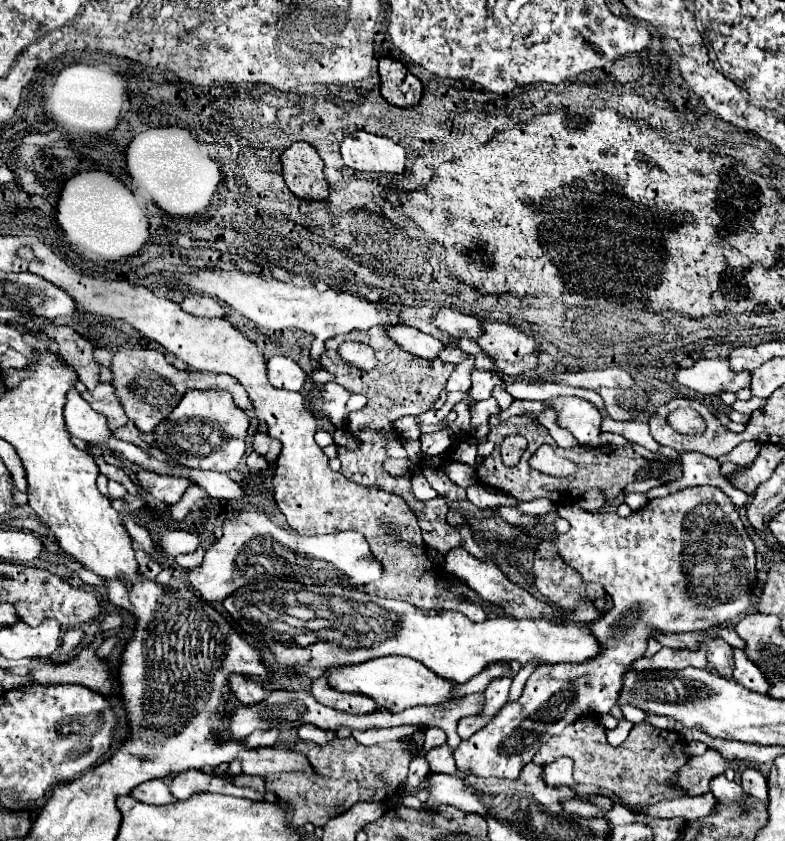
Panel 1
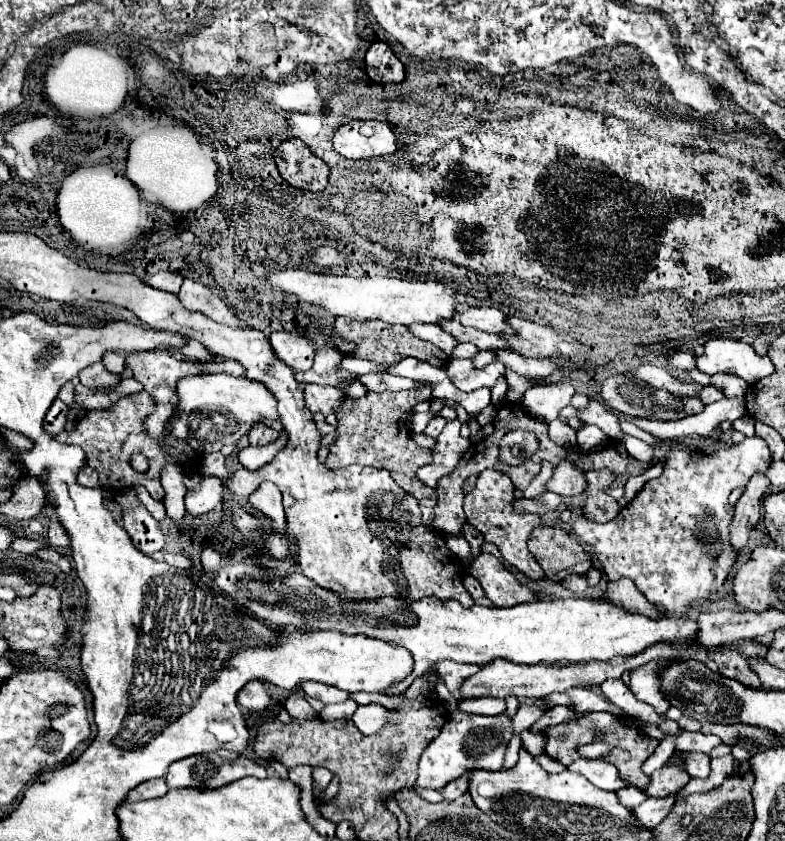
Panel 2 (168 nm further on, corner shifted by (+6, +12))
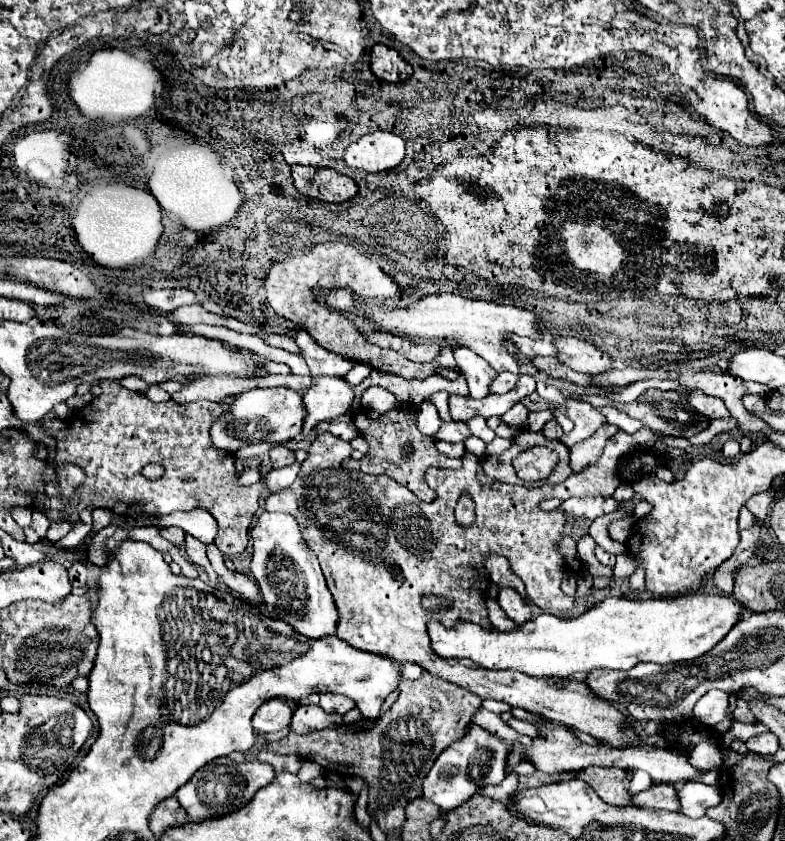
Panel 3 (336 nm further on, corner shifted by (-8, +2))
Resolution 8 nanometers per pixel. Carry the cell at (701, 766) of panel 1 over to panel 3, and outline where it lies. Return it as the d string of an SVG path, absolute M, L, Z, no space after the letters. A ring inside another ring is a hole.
M654 784L650 790L644 790L632 798L632 804L636 806L648 806L652 810L668 810L678 812L680 800L678 792L672 784Z

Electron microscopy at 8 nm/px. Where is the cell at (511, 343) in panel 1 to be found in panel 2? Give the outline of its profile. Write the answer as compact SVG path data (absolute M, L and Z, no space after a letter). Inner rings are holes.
M508 318L508 324L516 330L514 336L502 336L512 344L512 350L524 358L548 358L558 356L560 334L552 326L542 326L522 318Z

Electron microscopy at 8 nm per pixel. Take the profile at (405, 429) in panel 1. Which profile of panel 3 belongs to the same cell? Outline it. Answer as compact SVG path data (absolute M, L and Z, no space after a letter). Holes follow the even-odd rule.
M471 435L464 442L466 450L472 452L478 458L486 455L486 444L478 437Z

